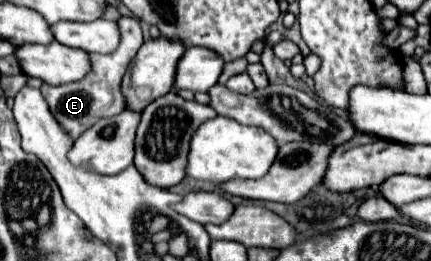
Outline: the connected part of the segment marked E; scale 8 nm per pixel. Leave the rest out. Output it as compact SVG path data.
M122 16L118 20L118 26L120 26L120 34L122 34L122 42L120 42L118 50L112 54L106 54L106 56L92 54L94 70L86 78L82 78L80 82L70 82L70 84L62 84L62 86L42 84L42 88L40 88L44 100L50 106L52 116L58 120L58 124L64 128L64 132L68 132L68 136L72 136L72 140L78 138L92 124L96 124L96 120L116 116L124 110L124 98L120 94L120 80L122 80L130 60L142 46L142 30L140 30L140 24L128 16Z

